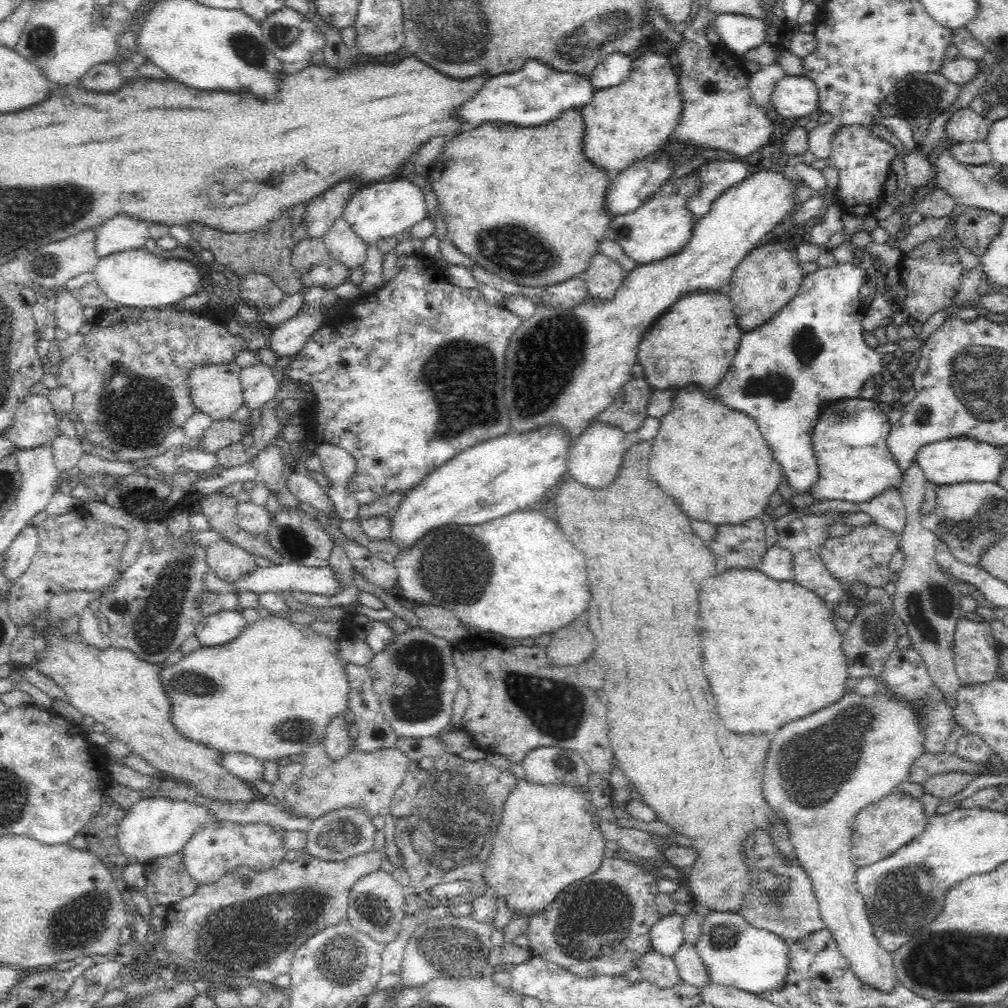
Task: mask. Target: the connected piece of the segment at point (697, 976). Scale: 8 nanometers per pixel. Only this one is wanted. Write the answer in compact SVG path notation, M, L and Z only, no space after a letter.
M682 943L678 952L672 956L672 960L676 963L678 975L685 985L700 989L711 983L710 973L697 953L695 945Z

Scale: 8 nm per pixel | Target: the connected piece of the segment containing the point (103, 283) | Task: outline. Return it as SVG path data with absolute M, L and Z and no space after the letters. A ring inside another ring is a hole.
M144 247L124 250L99 258L94 267L93 279L106 297L118 306L132 309L162 309L180 300L203 292L206 283L202 281L201 266L185 259L164 259L156 252L148 252Z

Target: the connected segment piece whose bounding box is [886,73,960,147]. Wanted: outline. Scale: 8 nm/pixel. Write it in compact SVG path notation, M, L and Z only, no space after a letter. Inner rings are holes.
M914 73L900 80L891 94L886 96L886 100L898 109L900 118L910 121L914 141L920 147L927 135L930 121L945 114L958 98L959 92L960 87L944 78L940 73Z

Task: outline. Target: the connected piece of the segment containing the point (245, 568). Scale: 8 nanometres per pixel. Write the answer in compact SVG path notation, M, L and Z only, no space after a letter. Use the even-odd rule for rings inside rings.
M224 539L208 546L205 555L209 570L216 577L230 584L257 569L253 555Z

